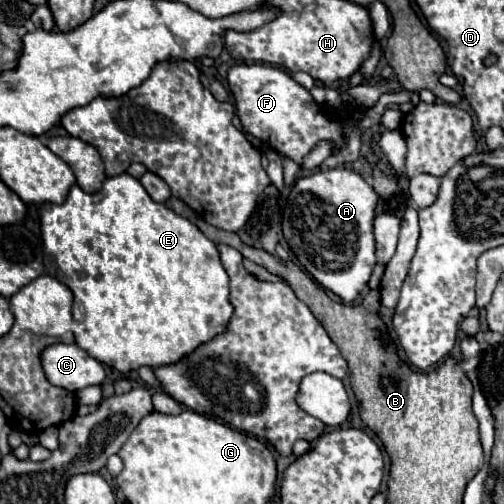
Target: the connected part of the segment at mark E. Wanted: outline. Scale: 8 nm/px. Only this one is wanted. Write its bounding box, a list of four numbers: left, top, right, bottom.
[39,172,233,372]

